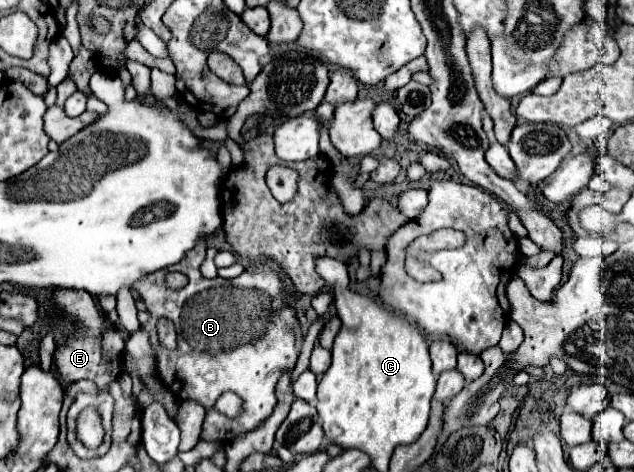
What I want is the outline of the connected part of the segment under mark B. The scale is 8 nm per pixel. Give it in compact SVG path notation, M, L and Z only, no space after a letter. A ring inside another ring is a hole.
M200 241L188 251L184 263L142 279L136 283L136 291L144 299L144 305L148 299L150 321L142 327L150 331L152 345L160 355L160 375L164 375L164 383L168 383L180 399L194 399L204 405L206 419L202 425L202 439L224 445L240 433L254 431L272 415L276 405L276 385L284 373L294 369L300 355L296 345L298 319L296 309L282 299L282 281L270 263L248 265L242 275L234 279L206 279L200 275L204 255L206 243ZM174 271L188 277L188 285L180 291L166 285L166 275ZM162 317L176 325L176 351L166 349L158 341L156 325ZM224 391L234 391L242 397L244 413L240 417L230 419L214 411L214 403Z

